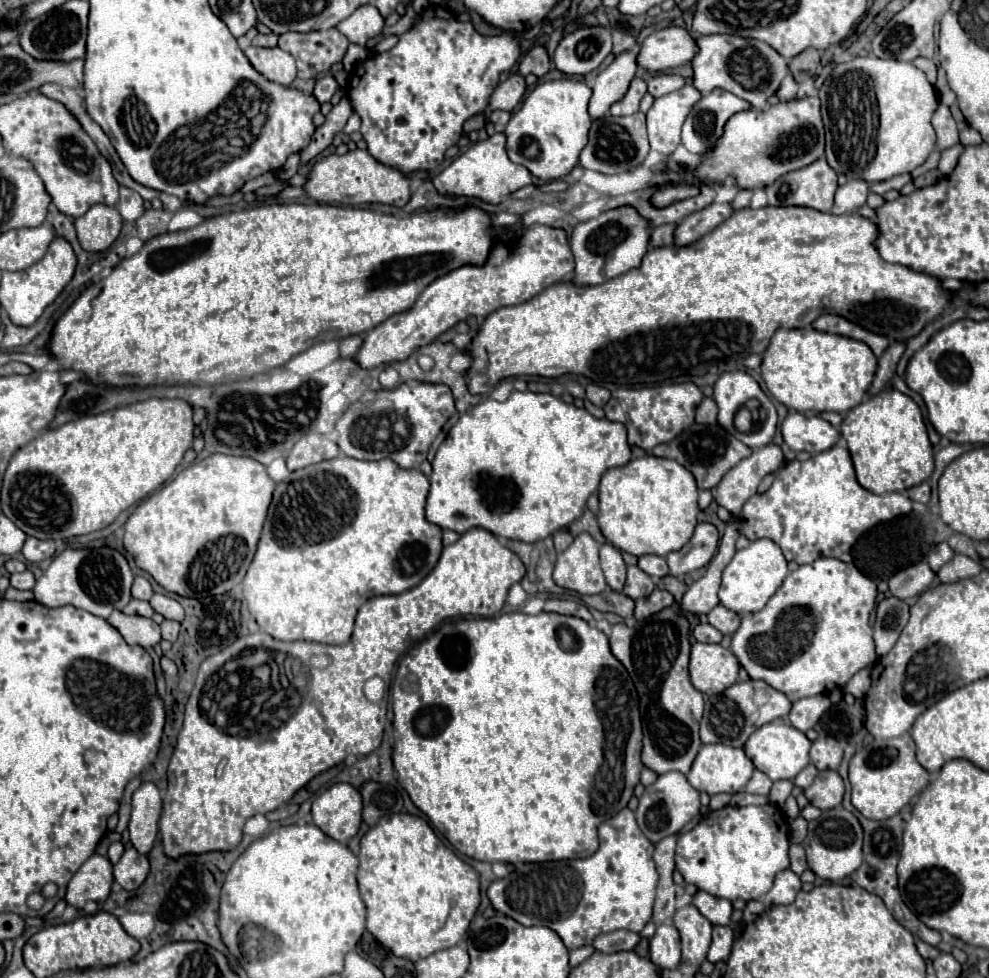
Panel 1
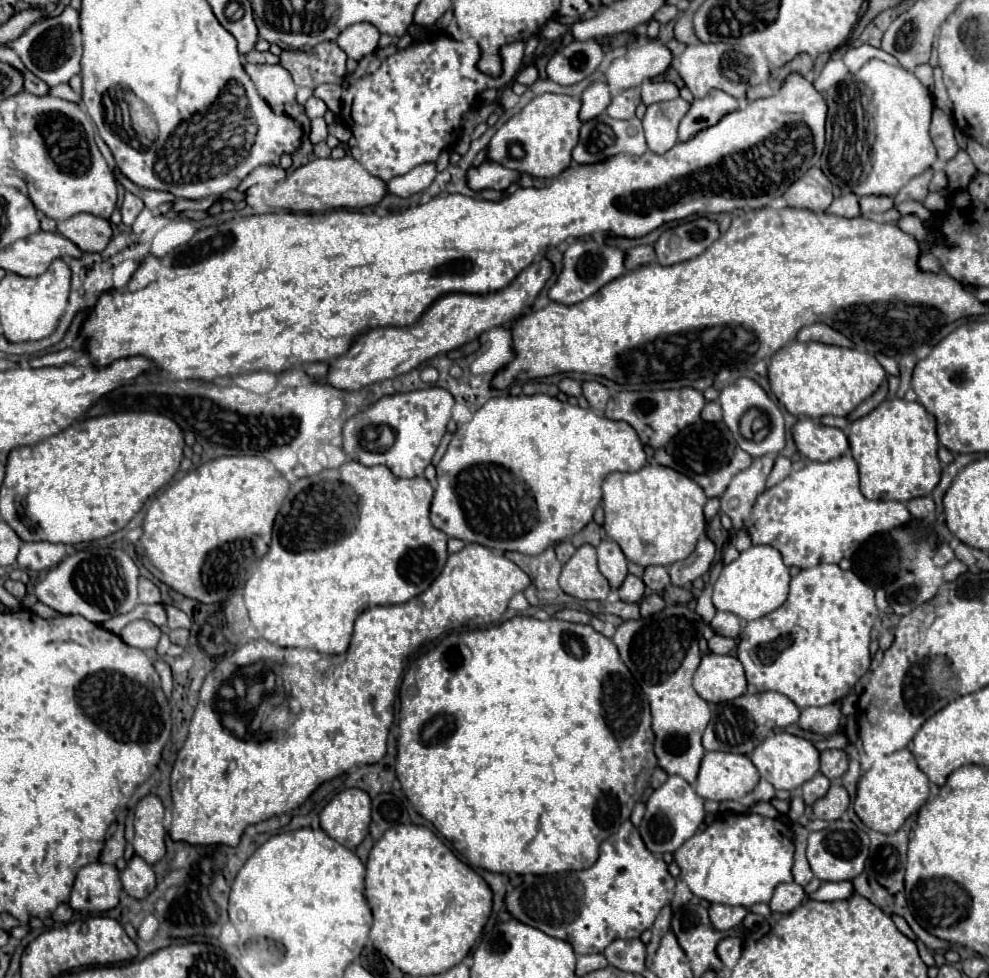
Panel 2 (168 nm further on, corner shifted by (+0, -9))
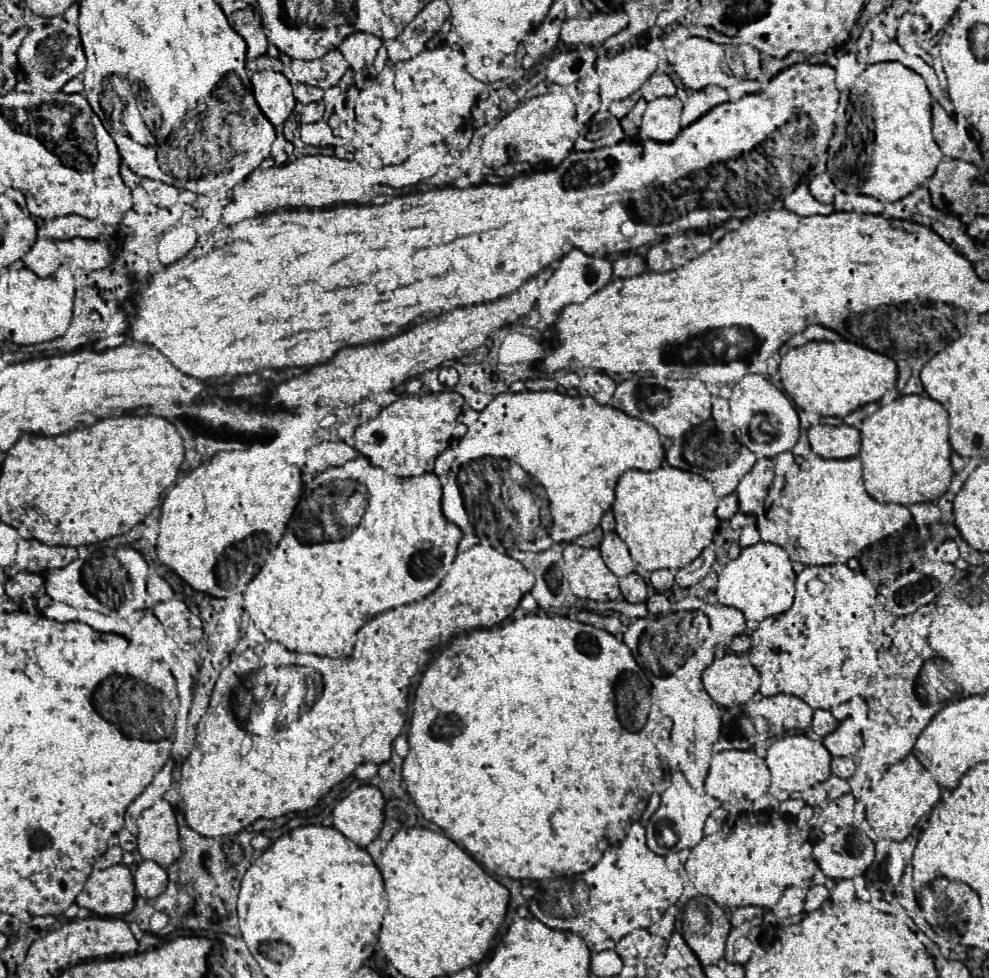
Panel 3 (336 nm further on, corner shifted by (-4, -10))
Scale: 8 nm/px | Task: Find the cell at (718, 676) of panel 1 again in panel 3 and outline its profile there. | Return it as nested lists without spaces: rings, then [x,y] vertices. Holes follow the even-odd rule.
[[[738,654],[714,658],[704,670],[702,684],[718,706],[746,704],[758,688],[758,672]]]

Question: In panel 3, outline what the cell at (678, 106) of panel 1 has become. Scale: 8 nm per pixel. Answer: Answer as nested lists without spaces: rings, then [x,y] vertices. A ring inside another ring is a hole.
[[[678,96],[660,98],[648,102],[646,114],[640,124],[640,132],[644,140],[656,140],[660,144],[668,144],[676,140],[680,134],[680,112],[684,104]]]

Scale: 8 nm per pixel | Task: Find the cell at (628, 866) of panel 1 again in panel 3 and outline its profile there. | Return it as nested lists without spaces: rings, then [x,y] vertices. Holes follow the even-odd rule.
[[[634,822],[624,840],[620,840],[620,844],[616,846],[606,848],[602,860],[588,872],[576,876],[554,876],[546,882],[540,882],[532,898],[528,898],[528,912],[552,930],[564,930],[582,936],[590,952],[602,952],[614,950],[614,946],[634,928],[648,928],[650,924],[660,920],[662,914],[682,896],[682,888],[684,882],[678,876],[678,872],[670,872],[664,866],[664,860],[646,846],[642,822]]]

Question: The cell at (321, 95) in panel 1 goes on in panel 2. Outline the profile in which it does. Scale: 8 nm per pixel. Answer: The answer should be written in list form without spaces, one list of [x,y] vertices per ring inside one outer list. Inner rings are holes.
[[[310,97],[308,101],[306,101],[306,105],[304,105],[304,109],[306,109],[306,115],[310,117],[310,119],[314,119],[314,117],[322,117],[324,113],[326,113],[326,103],[322,101],[322,99],[318,99],[318,97]]]

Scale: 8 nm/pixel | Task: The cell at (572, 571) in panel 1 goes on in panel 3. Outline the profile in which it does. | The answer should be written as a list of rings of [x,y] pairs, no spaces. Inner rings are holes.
[[[586,548],[566,572],[568,588],[578,598],[606,602],[620,596],[618,578],[606,568],[598,548]]]

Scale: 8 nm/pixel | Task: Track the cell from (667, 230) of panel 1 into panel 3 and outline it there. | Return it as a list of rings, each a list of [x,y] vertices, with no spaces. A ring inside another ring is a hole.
[[[640,254],[622,256],[614,262],[614,274],[620,278],[632,278],[632,276],[640,274],[642,270],[646,270],[646,260]]]

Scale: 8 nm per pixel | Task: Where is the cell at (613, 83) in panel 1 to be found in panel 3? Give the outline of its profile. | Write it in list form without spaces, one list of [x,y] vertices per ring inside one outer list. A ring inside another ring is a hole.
[[[584,92],[578,98],[576,106],[578,106],[578,124],[584,126],[600,110],[600,94],[598,92]]]

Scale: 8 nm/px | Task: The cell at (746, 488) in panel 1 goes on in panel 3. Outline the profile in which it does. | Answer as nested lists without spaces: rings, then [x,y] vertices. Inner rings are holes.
[[[758,460],[754,468],[738,482],[736,498],[738,498],[738,510],[754,516],[758,500],[770,490],[774,482],[774,460]]]

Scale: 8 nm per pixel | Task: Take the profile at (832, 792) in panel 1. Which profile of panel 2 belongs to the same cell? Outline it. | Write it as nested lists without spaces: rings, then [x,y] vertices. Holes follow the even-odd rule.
[[[832,785],[830,791],[824,795],[824,799],[818,799],[814,803],[812,811],[818,819],[836,821],[844,815],[844,811],[848,809],[848,803],[850,803],[850,797],[848,797],[846,789],[838,787],[838,785]]]

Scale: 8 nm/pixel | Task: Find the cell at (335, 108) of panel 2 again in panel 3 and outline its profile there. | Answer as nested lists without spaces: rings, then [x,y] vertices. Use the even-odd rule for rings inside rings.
[[[296,86],[296,100],[302,104],[318,102],[324,98],[324,90],[318,86]]]

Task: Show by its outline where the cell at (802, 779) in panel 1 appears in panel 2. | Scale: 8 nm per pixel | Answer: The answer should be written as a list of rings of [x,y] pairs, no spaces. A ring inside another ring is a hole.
[[[818,773],[814,779],[810,779],[810,781],[806,781],[806,783],[802,785],[804,799],[808,799],[808,801],[805,800],[805,802],[811,805],[814,802],[814,799],[824,797],[828,789],[830,789],[830,781],[828,781],[822,773]]]

